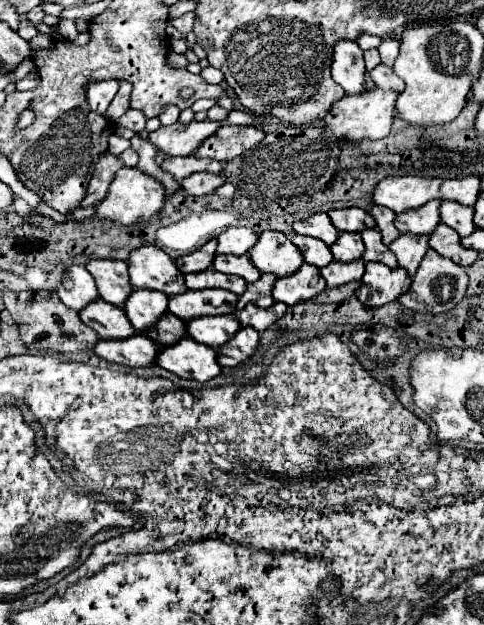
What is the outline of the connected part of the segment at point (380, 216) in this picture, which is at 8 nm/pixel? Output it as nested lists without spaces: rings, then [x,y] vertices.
[[[372,206],[372,210],[370,210],[370,214],[374,216],[374,220],[376,220],[376,226],[378,226],[378,230],[380,230],[380,234],[382,234],[382,242],[388,246],[390,242],[394,242],[394,238],[398,238],[398,230],[396,230],[396,226],[394,226],[394,212],[392,210],[388,210],[388,208],[384,208],[384,206]]]

